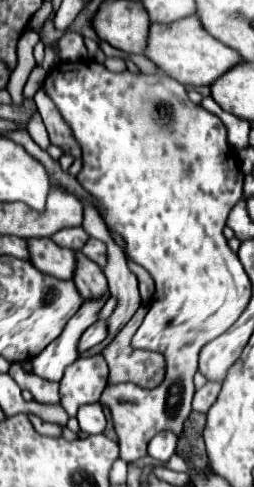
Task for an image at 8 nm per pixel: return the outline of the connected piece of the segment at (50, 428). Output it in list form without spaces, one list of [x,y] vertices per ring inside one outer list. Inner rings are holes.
[[[29,415],[29,421],[33,423],[33,427],[39,431],[39,433],[43,433],[43,435],[51,435],[51,437],[55,437],[55,435],[61,435],[61,427],[59,425],[55,425],[55,423],[47,423],[47,421],[43,421],[43,419],[39,419],[37,415]]]

